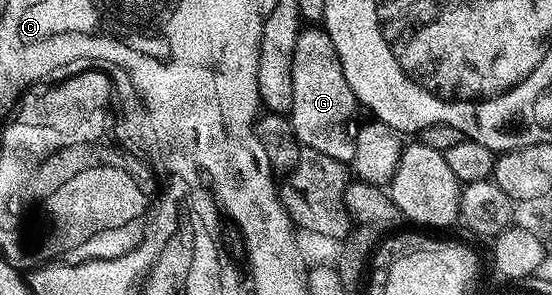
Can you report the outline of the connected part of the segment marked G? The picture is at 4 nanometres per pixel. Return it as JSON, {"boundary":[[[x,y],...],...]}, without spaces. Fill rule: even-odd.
{"boundary":[[[317,25],[306,26],[295,41],[295,57],[291,65],[291,81],[295,85],[291,122],[297,141],[302,147],[319,149],[327,157],[349,165],[355,157],[355,145],[350,132],[345,132],[344,123],[353,115],[358,106],[356,97],[343,77],[343,65],[335,53],[331,37]]]}

